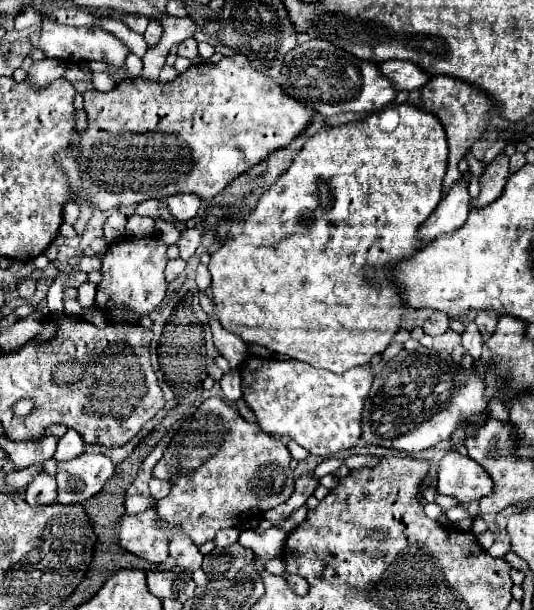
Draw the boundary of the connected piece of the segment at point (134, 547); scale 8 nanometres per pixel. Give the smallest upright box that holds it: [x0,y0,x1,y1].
[120,509,168,563]

